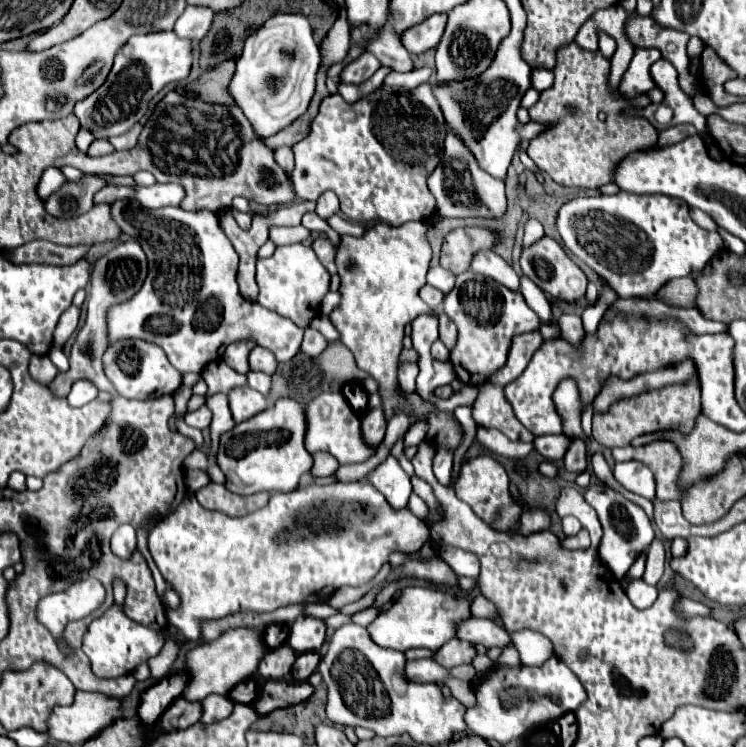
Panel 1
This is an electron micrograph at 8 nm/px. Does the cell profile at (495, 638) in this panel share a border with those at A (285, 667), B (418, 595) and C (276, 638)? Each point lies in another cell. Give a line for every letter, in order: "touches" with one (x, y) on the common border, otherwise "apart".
A: apart
B: touches (459, 623)
C: apart

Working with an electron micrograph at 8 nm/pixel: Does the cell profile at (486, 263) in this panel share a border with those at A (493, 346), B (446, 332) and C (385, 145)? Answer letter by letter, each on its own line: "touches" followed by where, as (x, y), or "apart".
A: touches (494, 281)
B: apart
C: apart

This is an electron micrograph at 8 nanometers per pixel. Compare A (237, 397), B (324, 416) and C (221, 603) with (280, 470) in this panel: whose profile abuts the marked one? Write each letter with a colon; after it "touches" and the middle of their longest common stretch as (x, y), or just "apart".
A: touches (254, 415)
B: touches (305, 432)
C: touches (283, 491)

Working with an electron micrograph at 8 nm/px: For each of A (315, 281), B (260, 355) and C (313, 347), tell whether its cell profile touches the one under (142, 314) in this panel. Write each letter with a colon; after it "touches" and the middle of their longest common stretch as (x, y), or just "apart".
A: touches (280, 315)
B: touches (270, 351)
C: touches (301, 341)

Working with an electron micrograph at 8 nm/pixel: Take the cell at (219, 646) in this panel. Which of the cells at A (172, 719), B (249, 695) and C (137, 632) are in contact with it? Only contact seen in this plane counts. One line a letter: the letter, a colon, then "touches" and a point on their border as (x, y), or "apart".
A: touches (190, 700)
B: touches (240, 682)
C: apart

